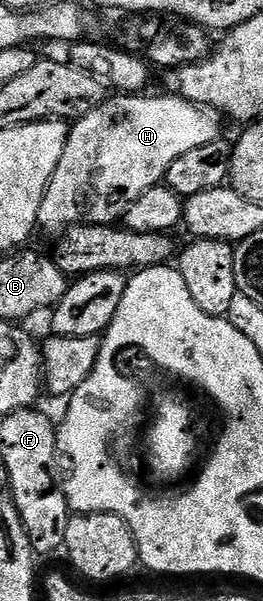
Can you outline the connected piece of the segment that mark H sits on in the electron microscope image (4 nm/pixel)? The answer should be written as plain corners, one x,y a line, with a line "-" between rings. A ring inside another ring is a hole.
109,95
87,115
72,122
67,147
63,147
63,159
51,175
51,183
43,195
43,203
37,216
38,226
52,235
60,235
74,225
116,226
125,212
151,187
162,184
165,172
187,151
203,147
222,136
223,118
214,109
196,105
176,95
149,97
150,95

